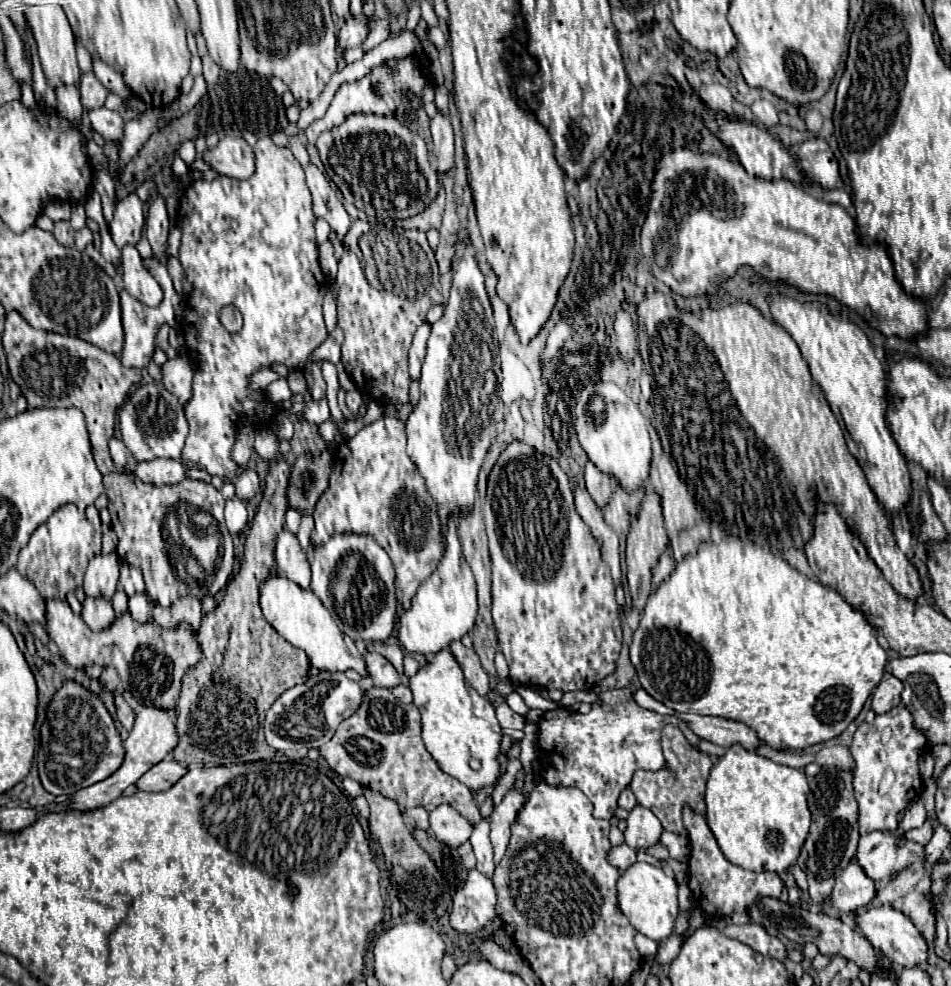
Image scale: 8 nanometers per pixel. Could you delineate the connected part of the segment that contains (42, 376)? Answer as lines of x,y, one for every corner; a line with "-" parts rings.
14,310
6,314
6,328
2,334
2,342
8,358
10,376
26,396
28,408
78,406
84,412
88,422
92,452
94,452
98,470
102,474
112,472
114,464
108,452
108,440
114,434
116,414
122,402
126,400
130,386
142,380
140,370
122,366
118,356
108,354
80,338
32,328

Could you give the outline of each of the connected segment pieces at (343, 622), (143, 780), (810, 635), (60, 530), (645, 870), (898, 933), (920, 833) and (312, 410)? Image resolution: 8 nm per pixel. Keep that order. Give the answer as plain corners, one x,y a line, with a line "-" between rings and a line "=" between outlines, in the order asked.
334,534
326,544
314,548
312,558
312,592
330,610
338,628
352,640
386,640
396,624
396,572
388,552
370,534
=
162,760
156,766
152,766
144,776
140,776
140,780
136,782
136,788
146,792
162,792
174,786
186,772
188,772
186,766
174,760
=
726,538
720,544
704,542
700,550
694,556
686,556
682,562
676,564
674,574
662,586
658,586
656,592
650,594
648,604
644,608
644,614
640,618
640,626
634,632
634,640
630,646
630,660
640,676
642,688
656,698
658,702
666,704
668,708
676,712
696,712
702,716
720,716
728,720
738,720
746,726
750,726
760,742
776,748
776,750
802,750
806,746
814,746
826,740
832,740
840,736
848,724
860,714
864,702
872,694
872,690
878,686
878,682
884,676
884,668
888,662
886,650
878,644
874,636
874,626
868,624
862,612
854,610
836,590
830,590
828,586
812,582
802,572
794,570
790,564
786,564
782,558
776,558
774,554
766,552
760,546
754,546
750,542
742,542
738,538
=
74,504
58,508
44,524
40,524
30,542
20,550
16,570
28,578
46,600
66,600
68,592
82,586
88,566
88,556
100,548
100,516
94,506
90,512
80,512
=
646,862
632,864
618,880
618,902
630,924
644,936
662,942
674,932
674,920
678,914
678,884
662,868
=
890,906
870,908
870,910
864,910
862,916
856,916
856,924
862,930
862,934
870,940
870,944
876,946
880,952
884,952
896,968
914,968
914,966
926,964
928,944
918,932
918,928
912,924
912,920
904,916
900,910
894,910
=
926,820
926,824
924,824
922,828
908,830
908,832
906,832
906,840
918,842
918,844
928,844
930,838
932,838
932,832
934,832
934,826
930,824
930,820
=
326,398
319,401
311,400
304,406
304,418
306,422
314,422
314,424
322,424
330,418
330,411

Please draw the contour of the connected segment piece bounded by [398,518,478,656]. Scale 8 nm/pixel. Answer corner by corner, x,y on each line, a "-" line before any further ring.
450,518
450,530
446,532
446,552
434,570
434,574
420,584
418,594
410,610
404,610
400,616
400,642
410,652
420,654
434,654
450,642
460,640
474,628
478,614
478,600
476,600
476,580
468,562
462,556
460,542
456,536
456,520

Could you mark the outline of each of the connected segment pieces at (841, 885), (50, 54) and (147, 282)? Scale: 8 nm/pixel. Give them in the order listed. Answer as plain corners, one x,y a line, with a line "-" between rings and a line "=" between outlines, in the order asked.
852,860
850,866
846,866
846,870
836,880
832,892
832,906
836,906
840,914
850,914
866,908
874,894
874,880
870,880
864,870
=
30,6
24,10
24,18
28,28
34,34
38,56
42,62
42,70
46,80
52,88
60,86
74,86
80,80
80,68
76,64
76,50
74,50
74,34
68,24
68,18
60,6
=
136,246
122,248
122,270
124,270
124,290
146,306
158,306
162,302
162,288
144,268

